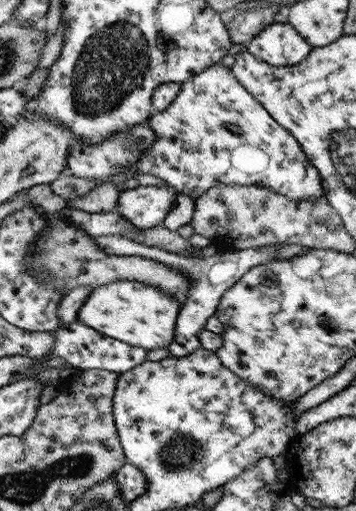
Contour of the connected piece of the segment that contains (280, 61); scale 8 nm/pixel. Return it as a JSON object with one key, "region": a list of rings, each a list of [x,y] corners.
{"region":[[[272,22],[247,43],[247,52],[274,67],[290,67],[310,53],[311,46],[288,23]]]}

